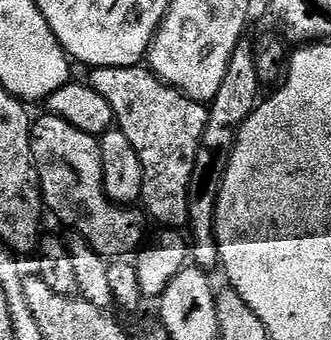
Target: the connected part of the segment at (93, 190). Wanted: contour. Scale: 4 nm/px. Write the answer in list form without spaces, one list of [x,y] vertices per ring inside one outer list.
[[[41,115],[37,123],[35,120],[31,124],[30,142],[32,166],[43,206],[47,210],[49,207],[69,227],[69,232],[86,240],[97,255],[105,260],[116,261],[128,257],[133,250],[132,255],[144,243],[146,219],[139,210],[136,212],[131,206],[113,203],[105,195],[99,138],[90,133],[82,133],[82,129],[74,129],[74,125],[66,125],[66,121],[53,115]]]

